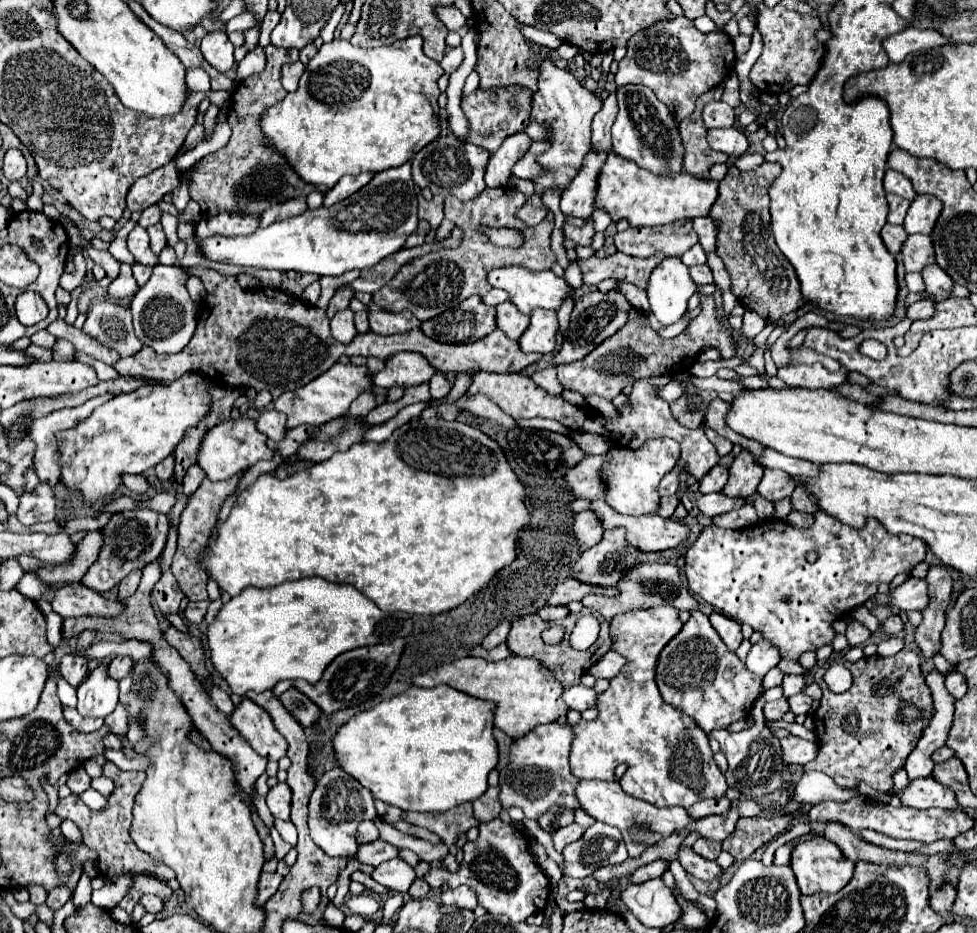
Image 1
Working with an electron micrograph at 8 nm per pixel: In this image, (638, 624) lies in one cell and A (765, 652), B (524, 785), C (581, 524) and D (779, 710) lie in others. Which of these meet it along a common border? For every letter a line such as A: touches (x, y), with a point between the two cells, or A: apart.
A: apart
B: touches (570, 753)
C: apart
D: apart

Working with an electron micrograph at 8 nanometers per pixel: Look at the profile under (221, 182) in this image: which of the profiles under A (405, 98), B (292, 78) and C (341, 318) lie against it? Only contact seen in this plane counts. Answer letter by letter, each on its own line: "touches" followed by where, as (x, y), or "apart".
A: touches (282, 153)
B: touches (280, 74)
C: apart

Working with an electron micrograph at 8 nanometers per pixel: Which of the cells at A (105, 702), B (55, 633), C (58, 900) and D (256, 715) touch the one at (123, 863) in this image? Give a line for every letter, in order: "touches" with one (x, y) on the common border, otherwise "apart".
A: apart
B: apart
C: apart
D: apart

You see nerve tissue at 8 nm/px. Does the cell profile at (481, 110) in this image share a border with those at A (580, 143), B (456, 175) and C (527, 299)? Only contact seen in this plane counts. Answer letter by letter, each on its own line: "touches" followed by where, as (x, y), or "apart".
A: touches (532, 106)
B: touches (478, 146)
C: apart

